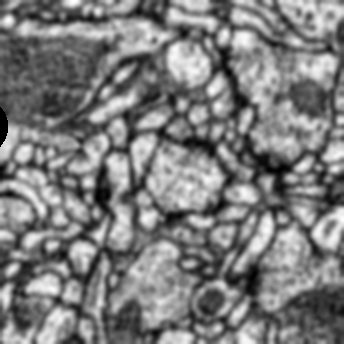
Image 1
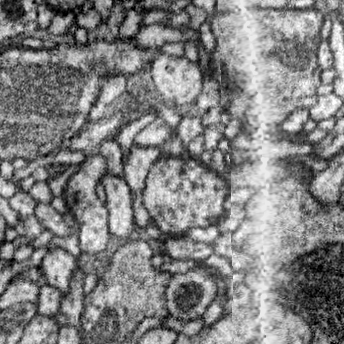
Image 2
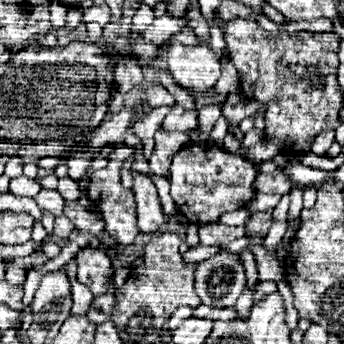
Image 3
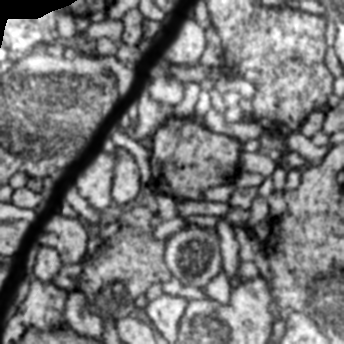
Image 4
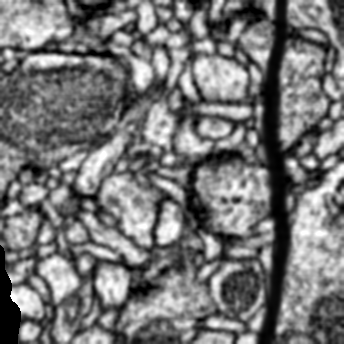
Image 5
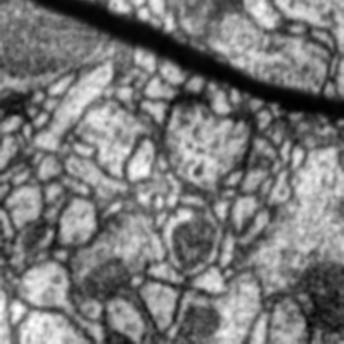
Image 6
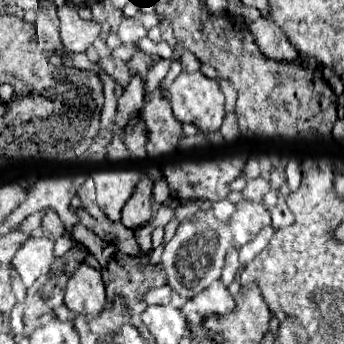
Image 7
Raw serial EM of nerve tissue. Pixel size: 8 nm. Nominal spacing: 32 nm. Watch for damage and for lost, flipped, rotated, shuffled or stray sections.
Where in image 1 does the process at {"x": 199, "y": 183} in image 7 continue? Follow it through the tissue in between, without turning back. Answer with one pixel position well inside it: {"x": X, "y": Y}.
{"x": 184, "y": 178}

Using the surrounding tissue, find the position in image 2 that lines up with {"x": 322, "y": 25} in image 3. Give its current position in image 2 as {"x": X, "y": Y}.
{"x": 304, "y": 2}

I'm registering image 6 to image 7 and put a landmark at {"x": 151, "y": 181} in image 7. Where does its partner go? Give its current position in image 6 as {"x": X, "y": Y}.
{"x": 154, "y": 148}

